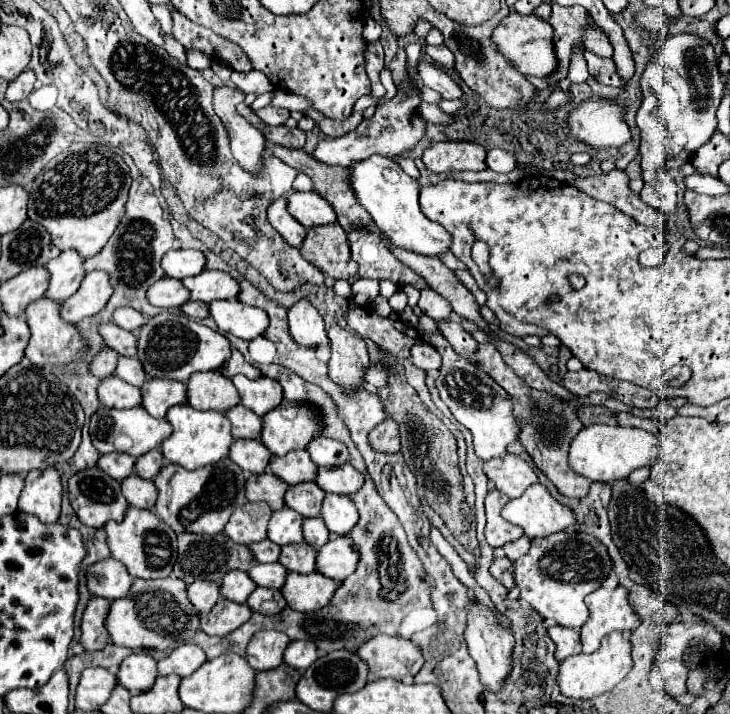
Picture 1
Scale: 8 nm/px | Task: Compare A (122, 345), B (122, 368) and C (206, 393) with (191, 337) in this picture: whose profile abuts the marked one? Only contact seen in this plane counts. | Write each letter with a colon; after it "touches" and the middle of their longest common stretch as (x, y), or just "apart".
A: touches (136, 344)
B: touches (141, 366)
C: touches (200, 371)

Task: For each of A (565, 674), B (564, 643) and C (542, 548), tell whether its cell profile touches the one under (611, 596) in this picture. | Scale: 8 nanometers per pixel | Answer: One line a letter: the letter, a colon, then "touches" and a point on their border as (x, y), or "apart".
A: touches (600, 642)
B: touches (580, 640)
C: touches (587, 606)

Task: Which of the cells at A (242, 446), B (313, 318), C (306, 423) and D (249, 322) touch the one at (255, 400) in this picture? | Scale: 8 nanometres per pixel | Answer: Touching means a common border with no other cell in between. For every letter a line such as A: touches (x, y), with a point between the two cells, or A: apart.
A: apart
B: apart
C: touches (272, 408)
D: apart

